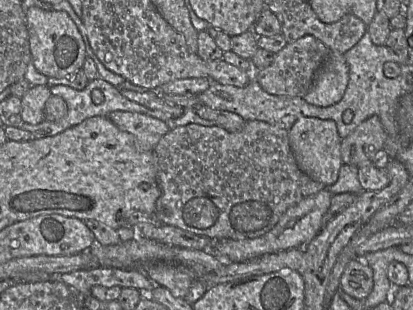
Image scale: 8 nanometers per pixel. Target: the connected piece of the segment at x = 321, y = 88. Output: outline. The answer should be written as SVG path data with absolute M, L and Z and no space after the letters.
M331 51L317 71L304 100L312 105L328 107L338 103L347 88L349 67L344 55Z

